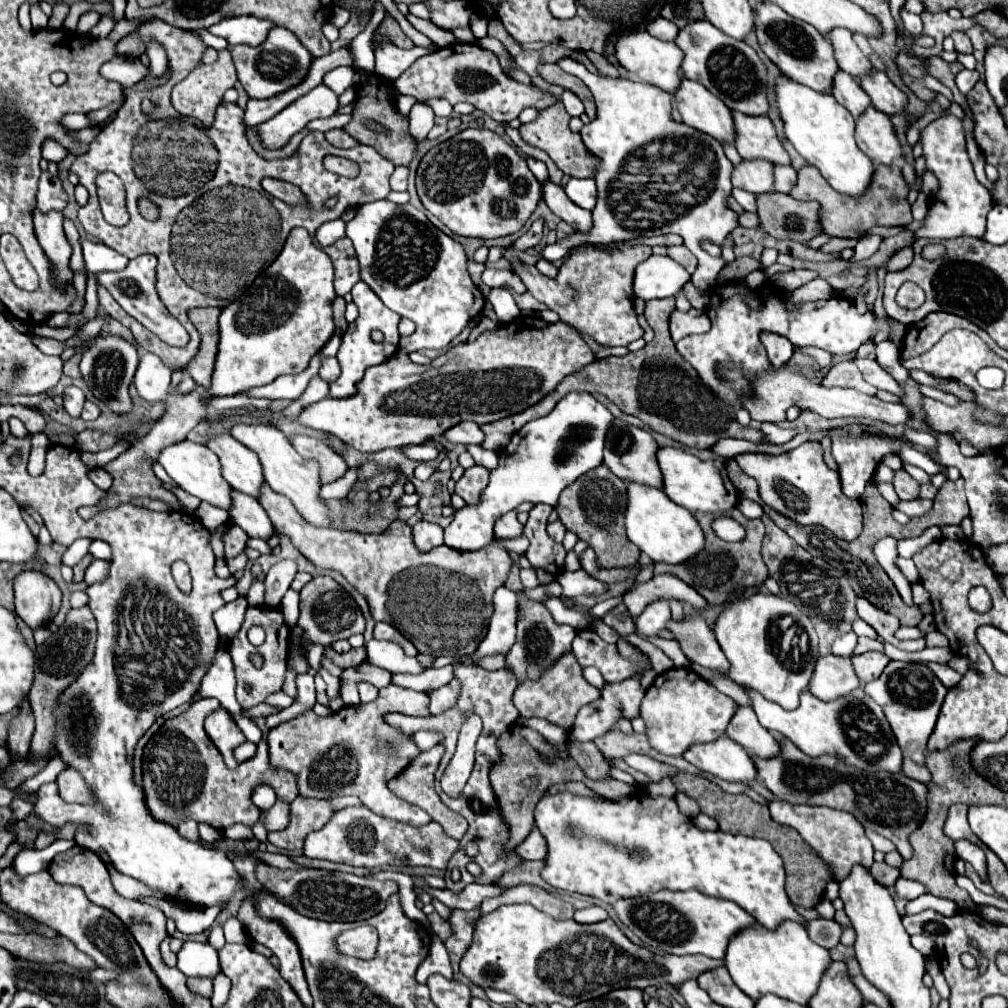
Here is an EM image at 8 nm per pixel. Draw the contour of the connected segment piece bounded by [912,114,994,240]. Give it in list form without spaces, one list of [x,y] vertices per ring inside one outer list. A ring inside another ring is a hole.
[[[952,114],[942,116],[920,130],[920,142],[926,158],[926,170],[930,170],[938,178],[938,192],[930,200],[924,226],[914,232],[912,240],[958,236],[982,238],[986,230],[986,214],[992,210],[994,200],[974,176],[974,168],[966,152],[966,132],[962,122]]]

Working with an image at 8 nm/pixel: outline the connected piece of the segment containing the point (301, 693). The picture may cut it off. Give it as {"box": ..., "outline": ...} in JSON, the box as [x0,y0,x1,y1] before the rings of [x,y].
{"box":[266,672,316,730],"outline":[[[306,672],[306,674],[298,674],[296,684],[298,684],[298,698],[294,700],[294,704],[292,704],[290,708],[286,708],[286,710],[282,710],[282,712],[278,712],[278,714],[270,714],[270,716],[266,718],[266,728],[268,728],[268,730],[276,728],[278,724],[282,724],[282,722],[286,722],[286,720],[292,720],[294,716],[302,714],[304,710],[308,710],[308,708],[312,708],[312,706],[316,704],[314,676],[308,674],[308,672]]]}

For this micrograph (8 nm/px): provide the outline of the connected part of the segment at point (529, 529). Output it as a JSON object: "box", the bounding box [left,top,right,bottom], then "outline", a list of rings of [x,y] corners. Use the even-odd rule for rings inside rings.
{"box":[524,504,566,574],"outline":[[[538,504],[530,510],[530,524],[524,524],[524,536],[530,540],[526,558],[534,568],[544,568],[546,572],[558,574],[564,568],[566,550],[562,544],[554,542],[546,532],[550,512],[552,508],[546,504]]]}

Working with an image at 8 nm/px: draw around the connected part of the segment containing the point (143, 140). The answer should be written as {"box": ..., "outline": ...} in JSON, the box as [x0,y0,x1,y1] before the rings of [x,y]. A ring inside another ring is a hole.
{"box":[70,20,394,370],"outline":[[[154,20],[154,22],[148,22],[148,24],[140,26],[138,36],[144,40],[144,44],[148,44],[150,40],[158,40],[160,44],[164,44],[164,48],[168,52],[168,68],[170,68],[172,76],[170,76],[170,80],[164,86],[154,88],[154,90],[144,90],[142,88],[146,80],[142,80],[134,88],[124,88],[124,94],[128,96],[126,104],[116,112],[116,118],[102,128],[98,138],[90,144],[88,154],[82,154],[82,156],[78,156],[74,160],[74,164],[70,166],[70,172],[76,174],[80,178],[80,184],[90,192],[88,204],[84,208],[80,208],[80,212],[78,212],[78,218],[80,218],[82,226],[84,226],[84,230],[88,234],[96,236],[96,238],[126,238],[126,242],[130,242],[130,246],[136,246],[138,250],[146,250],[146,252],[150,252],[150,254],[154,254],[158,258],[156,290],[169,313],[178,319],[187,330],[190,340],[184,348],[174,348],[174,346],[168,346],[168,344],[160,342],[150,330],[142,328],[140,322],[134,322],[134,318],[130,318],[114,302],[110,292],[106,288],[102,288],[102,286],[98,288],[100,306],[106,310],[108,316],[112,316],[114,320],[118,320],[122,326],[126,326],[132,332],[132,336],[134,336],[134,340],[136,340],[136,344],[140,348],[160,356],[162,362],[168,368],[172,368],[172,370],[180,368],[182,370],[186,366],[186,362],[190,362],[196,356],[198,344],[200,344],[198,331],[193,327],[187,316],[187,312],[192,306],[218,306],[218,308],[224,308],[226,304],[236,300],[244,292],[244,288],[252,282],[254,274],[258,274],[264,266],[268,266],[270,262],[276,260],[276,256],[280,254],[280,250],[282,250],[282,246],[284,246],[284,242],[286,242],[286,238],[288,238],[292,228],[304,226],[310,232],[310,236],[316,238],[316,230],[324,222],[340,218],[348,208],[356,208],[358,204],[366,204],[366,202],[372,202],[372,200],[386,198],[386,194],[390,192],[388,180],[390,180],[390,174],[394,172],[394,166],[390,166],[390,162],[386,158],[382,158],[370,146],[362,146],[360,144],[360,146],[354,146],[350,150],[334,148],[332,144],[326,142],[322,132],[310,132],[302,140],[298,152],[292,158],[270,160],[270,162],[264,160],[262,156],[258,156],[252,150],[252,146],[246,140],[246,128],[242,124],[244,110],[238,104],[218,104],[216,114],[214,114],[214,122],[210,126],[204,126],[196,118],[186,118],[186,116],[174,112],[174,106],[170,104],[172,86],[182,82],[188,76],[188,72],[200,64],[202,52],[206,48],[204,42],[194,32],[178,30],[178,28],[174,28],[174,26],[170,26],[170,24],[162,22],[162,20]],[[138,90],[144,90],[142,98],[152,100],[154,110],[150,114],[142,112],[142,106],[140,106],[142,98],[138,98]],[[328,154],[342,156],[342,158],[348,158],[348,160],[358,160],[358,164],[360,164],[358,178],[350,180],[350,178],[342,178],[338,174],[332,174],[332,172],[324,170],[322,160]],[[100,172],[114,172],[126,184],[130,222],[124,228],[110,226],[102,218],[98,196],[96,196],[96,188],[94,188],[94,180],[96,180],[96,176]],[[266,176],[292,182],[294,186],[298,186],[302,190],[306,202],[292,206],[292,204],[280,202],[278,198],[270,196],[260,186],[260,180],[266,178]],[[332,196],[338,198],[338,204],[334,208],[326,208],[326,200],[332,198]],[[138,198],[150,198],[150,202],[154,202],[158,206],[160,214],[158,214],[158,218],[154,222],[150,222],[150,220],[140,216]]]}

